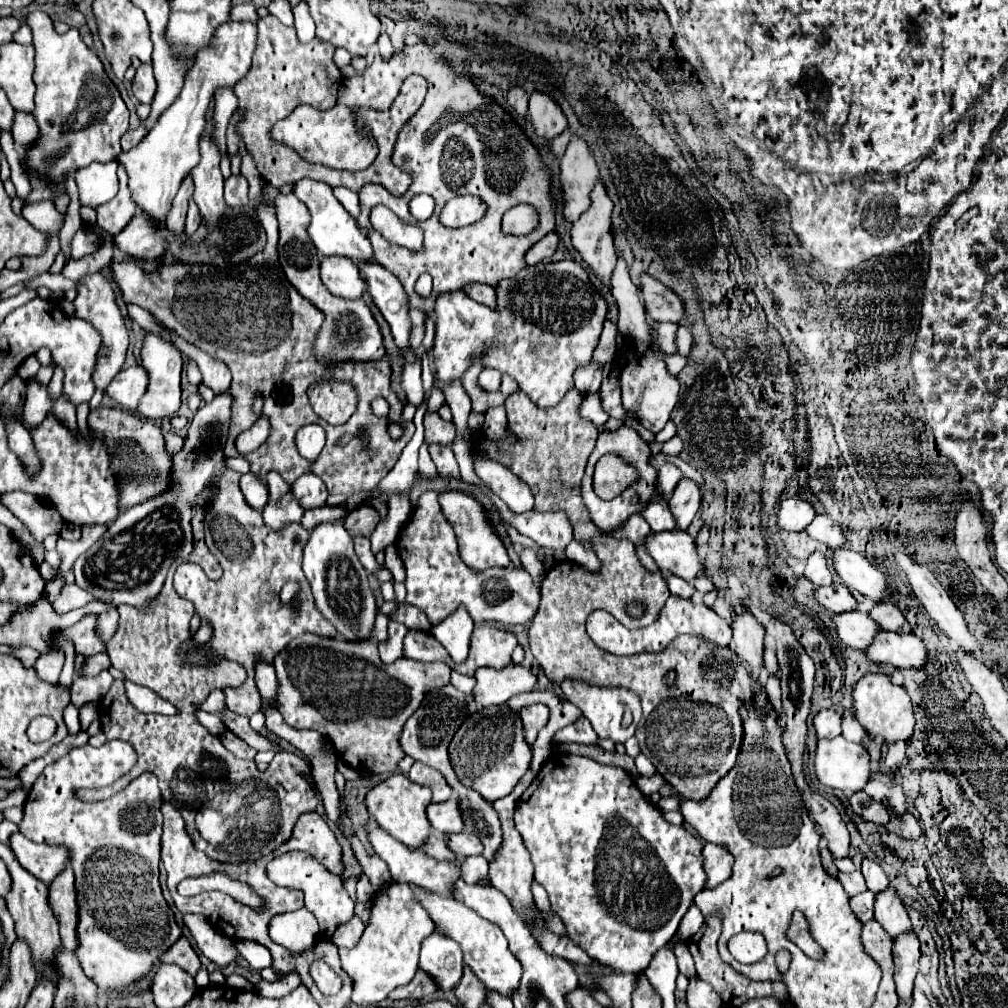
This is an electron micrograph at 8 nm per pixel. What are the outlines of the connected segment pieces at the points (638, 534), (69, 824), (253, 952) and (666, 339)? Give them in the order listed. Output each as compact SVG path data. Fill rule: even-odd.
M633 515L619 531L613 533L613 537L615 537L615 539L627 537L627 539L631 539L631 541L637 545L637 543L641 543L649 533L651 533L649 523L647 523L641 515Z
M121 739L107 741L99 749L93 749L91 745L71 749L65 759L59 759L53 765L45 767L25 801L23 819L19 823L19 831L29 841L45 845L65 845L71 851L71 865L75 871L79 903L79 947L75 955L79 957L83 971L101 989L123 989L139 983L141 979L145 979L153 965L161 963L159 955L163 955L181 937L181 929L175 923L175 917L167 907L167 901L163 899L159 887L159 841L163 823L163 799L155 775L151 775L151 772L143 773L119 795L113 795L105 801L81 801L77 797L77 789L97 789L103 785L111 785L113 779L119 779L123 773L127 773L135 765L135 761L135 749L129 743L123 743Z
M251 940L239 941L235 945L241 951L241 955L247 959L247 963L251 965L251 969L261 971L265 967L271 967L271 953L265 951L263 945L259 945L259 943Z
M655 323L655 331L657 331L657 341L663 347L665 353L675 355L677 353L677 325L675 323Z

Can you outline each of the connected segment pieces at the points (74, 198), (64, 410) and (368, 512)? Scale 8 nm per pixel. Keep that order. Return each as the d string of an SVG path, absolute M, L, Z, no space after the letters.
M69 173L65 177L65 187L67 187L67 195L71 197L71 203L67 207L67 215L65 215L65 223L63 223L63 229L61 229L61 235L59 235L61 251L65 253L67 261L71 259L69 241L71 237L75 235L75 231L83 225L81 217L79 217L79 209L81 209L81 203L79 203L79 195L77 195L77 189L73 187L73 173Z
M59 397L59 399L55 401L55 405L53 405L51 413L53 413L59 421L63 421L69 429L73 429L73 431L77 429L77 421L75 421L75 407L73 407L73 403L69 403L69 399Z
M371 505L353 511L353 537L369 537L379 523L379 513Z

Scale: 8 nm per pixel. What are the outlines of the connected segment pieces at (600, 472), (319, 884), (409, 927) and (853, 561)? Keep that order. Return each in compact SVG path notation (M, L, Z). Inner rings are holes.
M605 455L597 461L593 487L603 501L615 499L623 489L639 481L639 471L627 463L621 455Z
M289 851L285 855L275 857L269 865L267 865L267 875L273 883L281 885L281 887L289 887L289 889L299 889L305 895L305 907L317 917L321 933L331 937L333 931L349 921L353 917L353 909L355 903L351 901L349 893L343 887L343 879L335 873L331 873L327 867L323 867L315 857L303 853L303 851Z
M389 883L373 895L369 925L359 943L351 949L341 947L341 965L353 979L353 1003L375 1005L395 989L409 983L417 971L421 941L435 929L433 919L415 899L407 883Z
M851 549L833 551L833 567L839 573L849 589L867 595L873 603L881 603L893 591L887 587L887 577L879 569L875 569L863 555Z

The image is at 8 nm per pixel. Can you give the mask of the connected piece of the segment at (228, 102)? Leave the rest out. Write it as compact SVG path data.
M221 87L215 91L215 139L219 139L219 149L223 155L225 151L225 131L227 123L237 109L237 95L233 93L233 87Z

